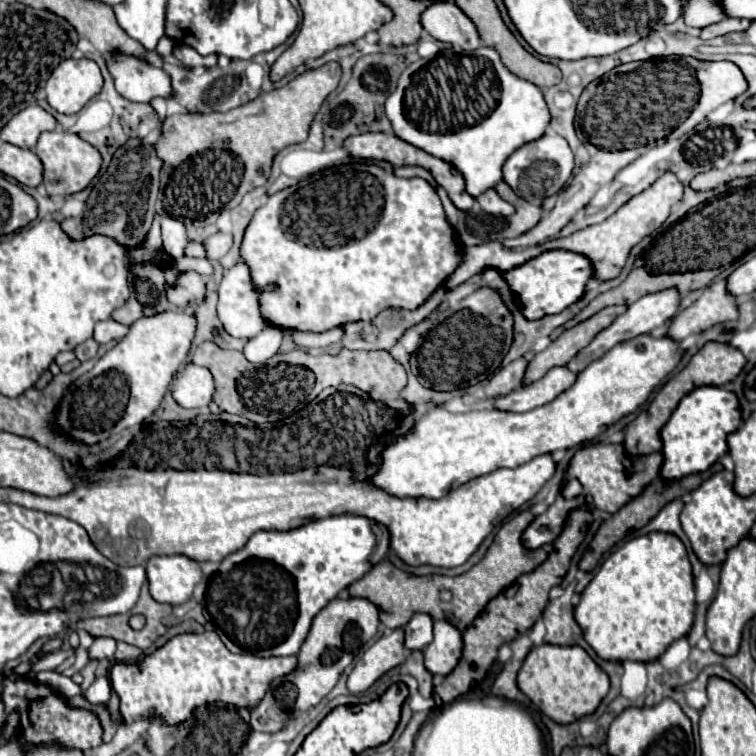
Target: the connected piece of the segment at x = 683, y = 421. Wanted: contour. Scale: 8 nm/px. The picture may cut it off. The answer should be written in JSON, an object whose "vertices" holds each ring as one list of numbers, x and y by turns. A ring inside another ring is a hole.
{"vertices":[[716,386,694,388,680,400,680,404,676,406,670,420,660,432,662,456,664,456,660,476,664,480,678,480,688,474,708,470,722,454,728,452,726,438,738,428,738,424,740,424,740,408,736,394]]}

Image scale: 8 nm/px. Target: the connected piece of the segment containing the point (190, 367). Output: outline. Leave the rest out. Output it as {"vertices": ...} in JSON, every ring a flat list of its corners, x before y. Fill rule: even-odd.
{"vertices":[[184,364,172,378,168,394,182,408,200,408,212,402,214,380,212,374,196,364]]}

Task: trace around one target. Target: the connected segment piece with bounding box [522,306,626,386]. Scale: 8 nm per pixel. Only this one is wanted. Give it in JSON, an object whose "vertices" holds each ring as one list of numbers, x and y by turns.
{"vertices":[[608,306,604,310,600,310,598,314,594,314,592,318,576,324,570,330,564,330,554,342,550,342,550,346,542,352,538,352,532,360,528,360,524,378,522,378,522,386,532,384,536,380,540,380,550,368,554,366,564,366,568,364,578,350,582,350,584,346,588,346,588,342,606,326,612,324,612,320,622,314,626,310,626,306]]}

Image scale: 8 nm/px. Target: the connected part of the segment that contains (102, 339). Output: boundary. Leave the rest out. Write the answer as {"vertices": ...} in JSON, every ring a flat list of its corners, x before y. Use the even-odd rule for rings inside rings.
{"vertices":[[104,320,104,322,98,322,96,328,94,328,94,340,98,344,106,344,106,342,112,342,112,340,122,340,128,332,128,326,116,322,116,320]]}

